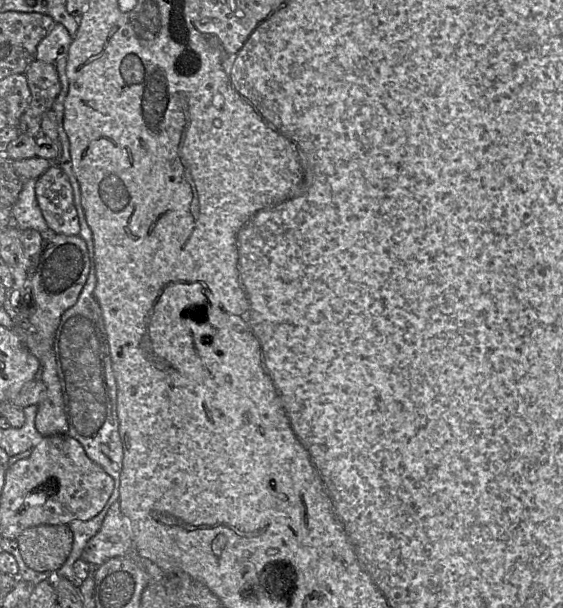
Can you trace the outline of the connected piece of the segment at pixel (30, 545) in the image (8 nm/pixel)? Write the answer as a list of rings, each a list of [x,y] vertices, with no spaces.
[[[42,524],[23,530],[16,541],[29,568],[37,572],[56,571],[71,552],[73,534],[66,524]]]

